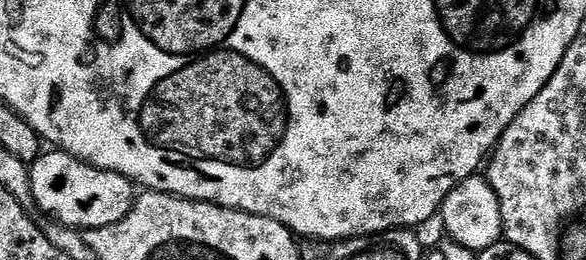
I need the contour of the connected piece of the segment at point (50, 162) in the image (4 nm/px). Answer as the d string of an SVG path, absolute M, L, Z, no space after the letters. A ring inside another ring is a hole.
M51 149L51 152L40 154L30 164L30 194L34 201L41 201L43 207L57 211L56 220L63 227L69 223L84 232L95 227L113 225L127 218L137 204L136 184L119 171L109 171L106 167L95 167L68 151Z

